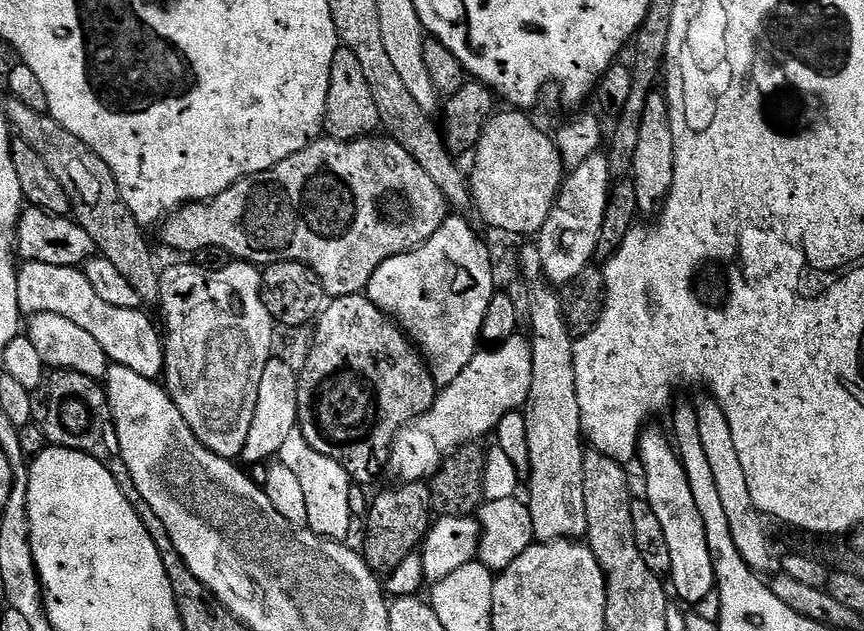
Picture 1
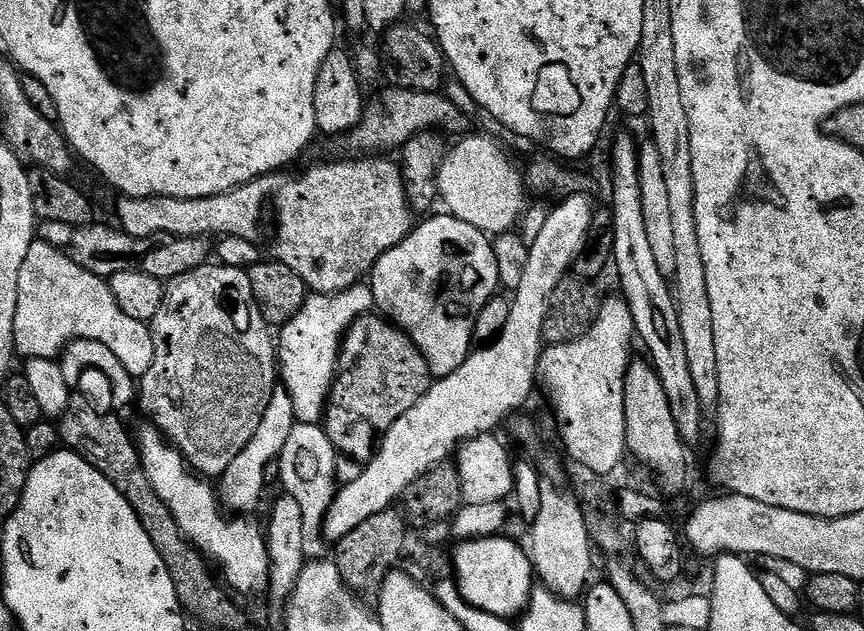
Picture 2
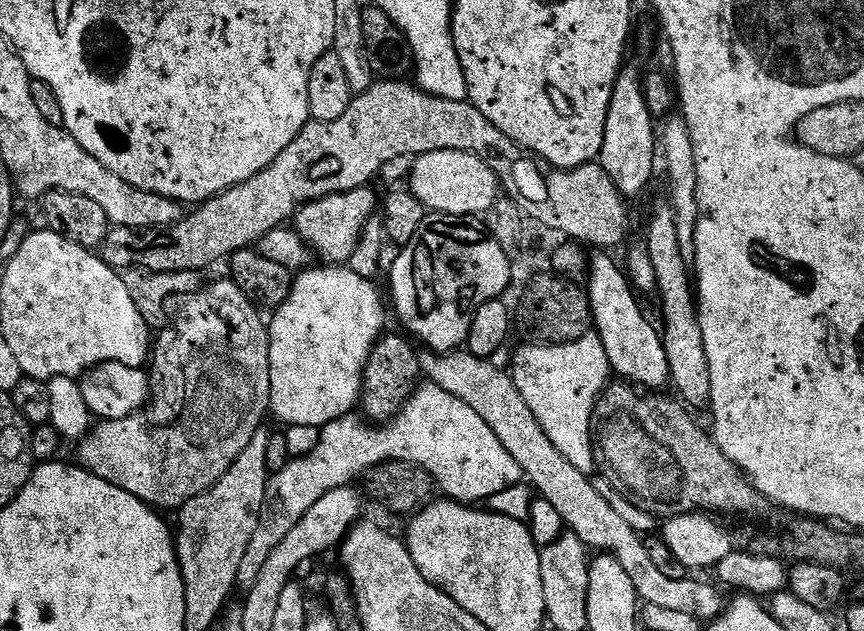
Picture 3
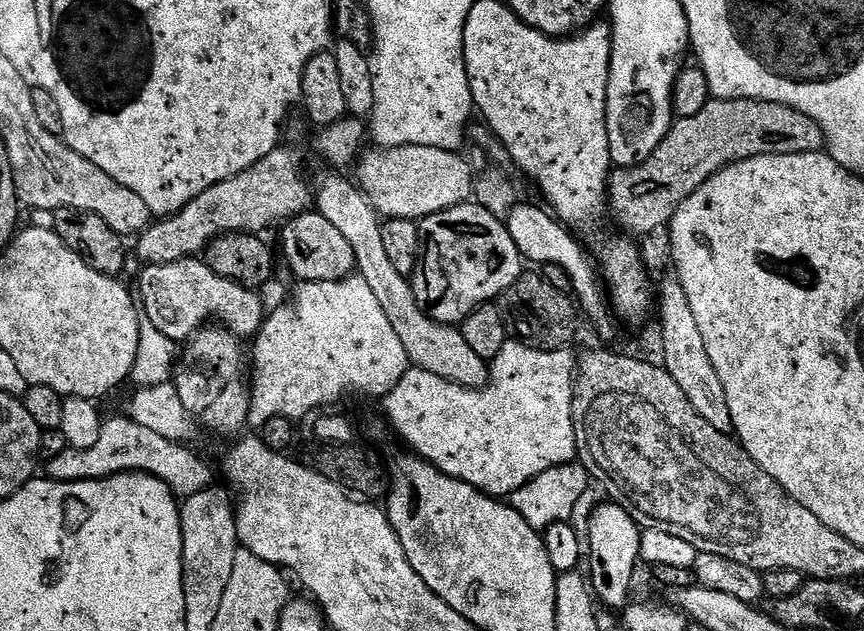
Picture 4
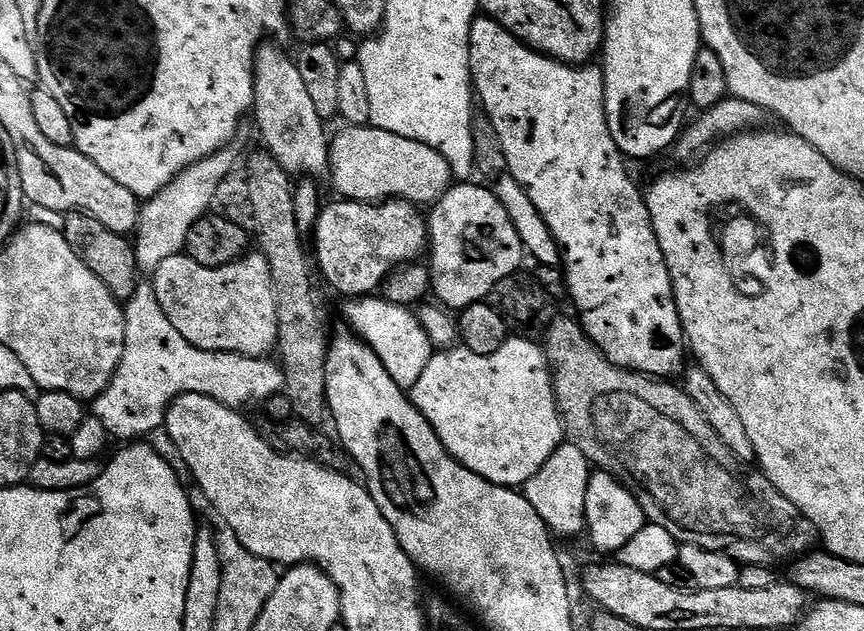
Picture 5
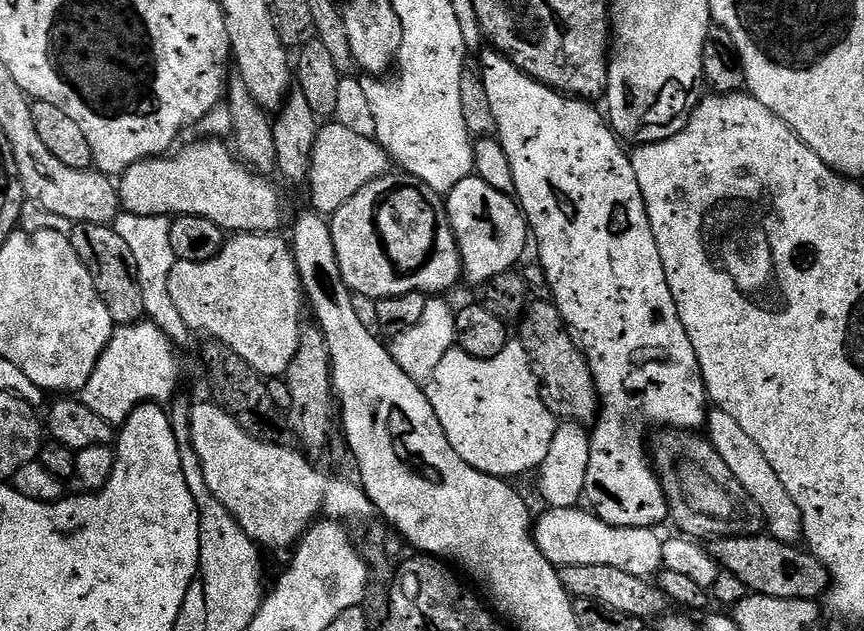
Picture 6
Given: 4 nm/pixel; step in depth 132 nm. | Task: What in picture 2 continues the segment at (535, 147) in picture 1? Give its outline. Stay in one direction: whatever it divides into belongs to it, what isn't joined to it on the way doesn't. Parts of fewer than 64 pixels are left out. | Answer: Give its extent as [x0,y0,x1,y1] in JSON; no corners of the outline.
[436,135,526,234]

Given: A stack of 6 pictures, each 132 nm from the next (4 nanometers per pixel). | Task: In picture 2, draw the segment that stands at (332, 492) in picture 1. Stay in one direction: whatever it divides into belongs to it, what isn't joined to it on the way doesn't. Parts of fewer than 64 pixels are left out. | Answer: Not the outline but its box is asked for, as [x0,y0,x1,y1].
[278,422,338,549]

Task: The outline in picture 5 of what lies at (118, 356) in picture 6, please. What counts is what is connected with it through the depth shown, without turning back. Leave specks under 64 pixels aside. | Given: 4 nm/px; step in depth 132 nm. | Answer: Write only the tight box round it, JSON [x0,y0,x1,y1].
[91,283,284,442]

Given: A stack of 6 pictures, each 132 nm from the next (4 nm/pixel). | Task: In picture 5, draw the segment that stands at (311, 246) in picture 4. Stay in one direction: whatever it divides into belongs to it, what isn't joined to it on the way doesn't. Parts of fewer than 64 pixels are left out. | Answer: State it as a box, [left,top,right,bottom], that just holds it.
[314,198,428,298]

